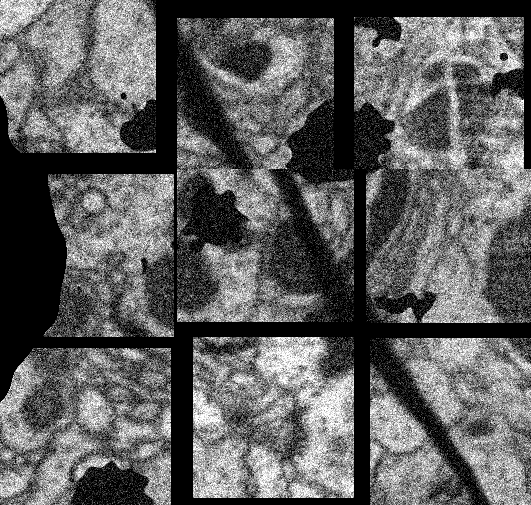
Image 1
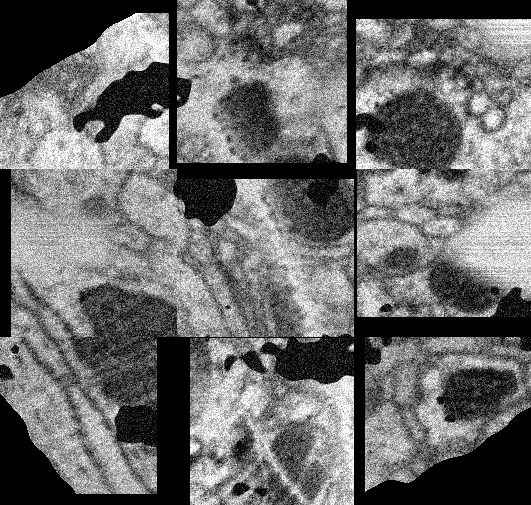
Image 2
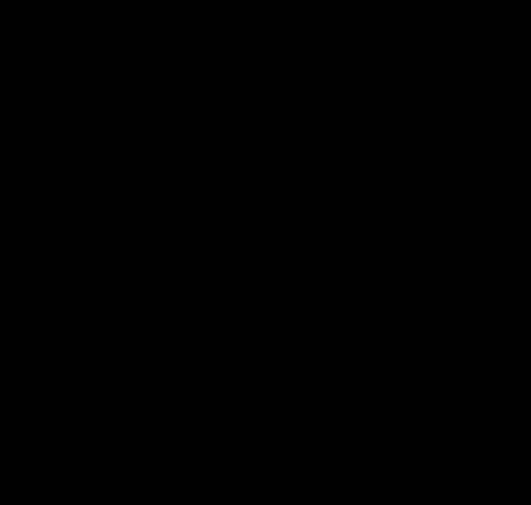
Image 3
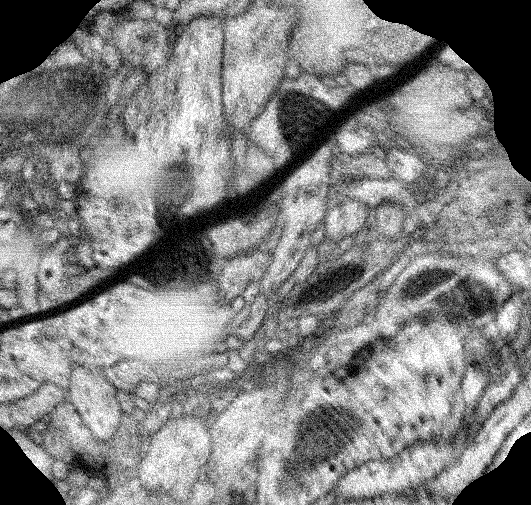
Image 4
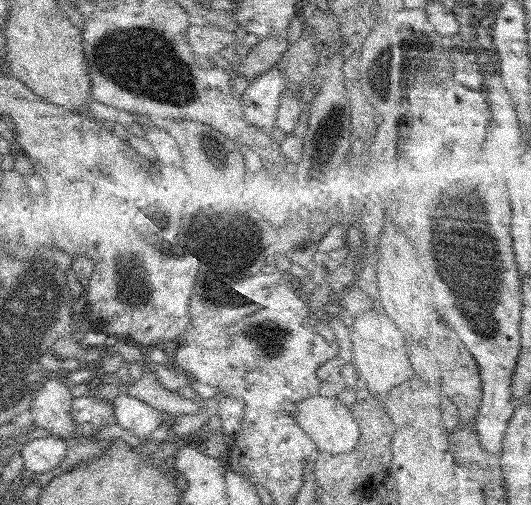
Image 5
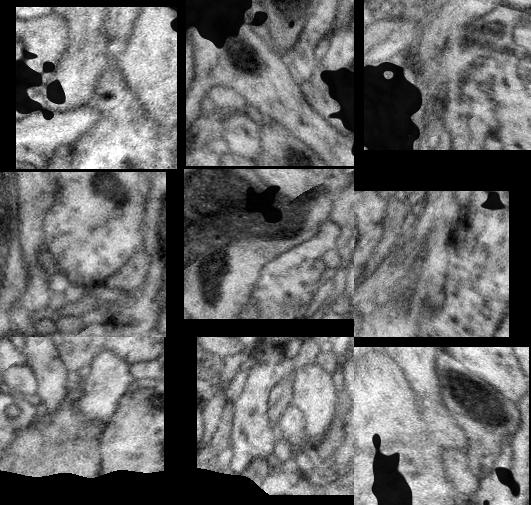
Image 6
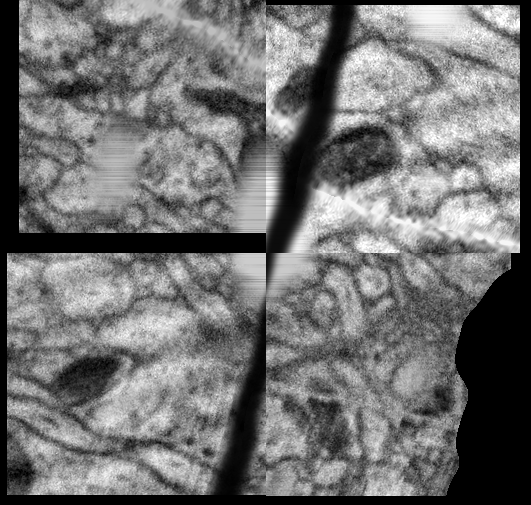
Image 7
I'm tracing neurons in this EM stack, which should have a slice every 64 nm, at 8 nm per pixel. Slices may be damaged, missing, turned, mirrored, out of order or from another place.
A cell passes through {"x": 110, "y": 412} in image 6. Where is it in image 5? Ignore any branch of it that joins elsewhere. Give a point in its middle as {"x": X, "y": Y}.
{"x": 141, "y": 419}

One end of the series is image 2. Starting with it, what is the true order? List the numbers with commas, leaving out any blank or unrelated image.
2, 1, 5, 4, 7, 6

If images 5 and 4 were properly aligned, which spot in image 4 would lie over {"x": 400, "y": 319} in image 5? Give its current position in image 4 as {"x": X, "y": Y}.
{"x": 222, "y": 436}

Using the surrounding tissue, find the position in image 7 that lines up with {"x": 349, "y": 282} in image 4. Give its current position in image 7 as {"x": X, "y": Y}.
{"x": 277, "y": 326}

